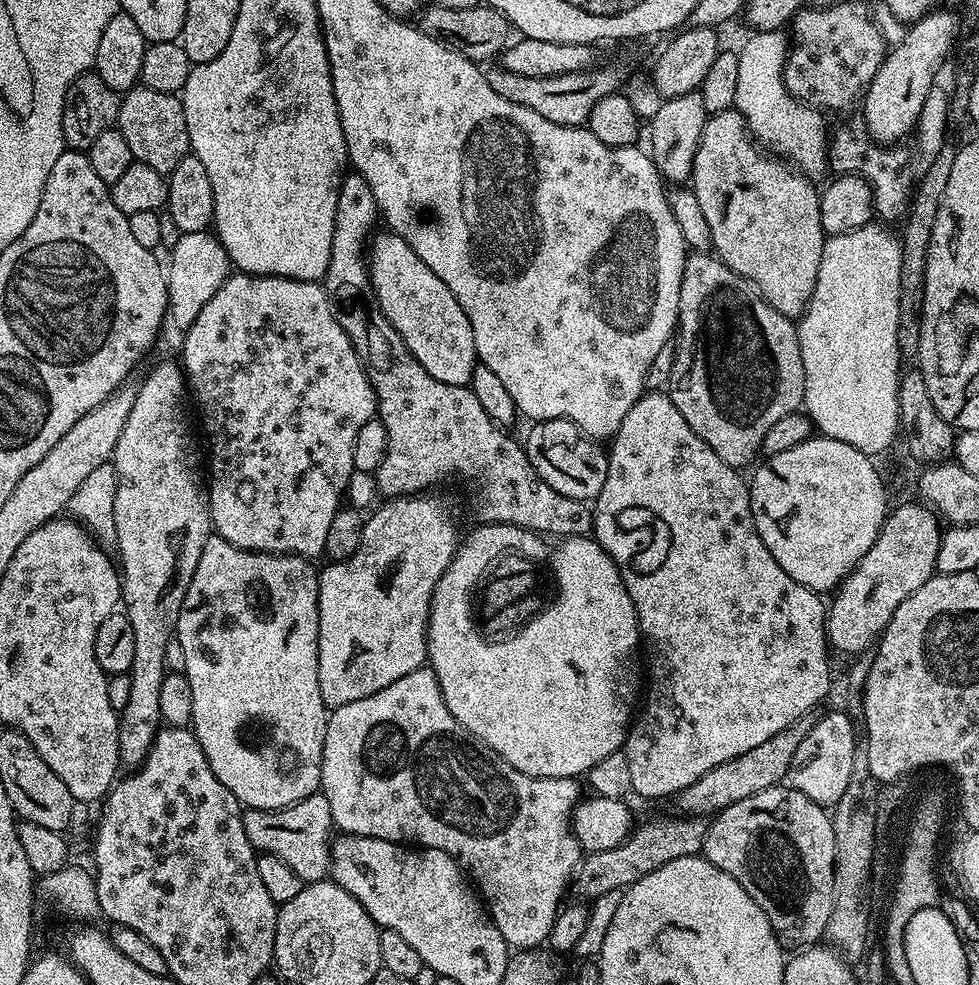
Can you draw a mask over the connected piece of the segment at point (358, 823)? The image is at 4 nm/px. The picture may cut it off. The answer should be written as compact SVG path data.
M425 666L410 670L410 674L398 678L398 682L390 682L390 686L378 690L378 694L370 694L370 698L358 698L358 702L346 702L346 706L331 709L322 746L319 791L326 798L326 802L330 802L333 825L341 833L382 838L401 846L433 848L450 854L450 858L454 858L463 868L475 891L482 897L488 915L492 917L509 949L536 950L539 949L536 948L539 944L543 945L547 941L556 916L565 903L564 891L567 888L569 891L582 859L582 849L576 841L576 835L572 833L572 812L582 799L580 784L581 781L576 778L542 778L522 774L522 770L514 770L514 766L507 764L494 750L486 747L478 737L470 734L470 730L466 730L466 726L462 726L462 722L458 722L458 718L454 718L454 714L450 714L434 670L431 666Z

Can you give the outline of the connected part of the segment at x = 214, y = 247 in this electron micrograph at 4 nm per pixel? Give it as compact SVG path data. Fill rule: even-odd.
M185 232L176 242L176 246L170 251L168 258L170 264L166 266L166 275L168 278L168 318L171 325L180 330L180 320L188 320L190 325L194 319L201 313L203 306L217 293L225 280L230 274L230 261L225 252L225 248L221 246L217 237L207 232Z

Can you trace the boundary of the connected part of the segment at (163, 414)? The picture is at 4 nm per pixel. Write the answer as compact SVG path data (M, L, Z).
M164 360L156 364L148 372L148 377L136 388L134 410L130 410L130 418L126 418L126 426L122 426L122 434L118 434L118 446L112 451L110 461L116 470L116 493L114 494L114 530L116 538L114 547L120 551L118 556L118 568L122 573L122 600L126 605L126 611L130 618L130 626L134 626L134 666L130 673L130 702L120 713L120 733L118 734L118 746L120 747L121 765L139 766L143 764L150 746L154 742L157 732L162 727L159 698L162 696L162 684L166 673L169 671L166 662L166 650L176 634L178 626L178 614L182 610L182 602L186 598L186 590L190 590L190 578L194 578L194 570L198 570L198 558L202 558L202 546L206 546L209 536L213 535L212 512L208 509L208 489L206 487L206 476L202 471L202 452L196 449L196 440L192 437L192 428L188 425L188 416L184 413L184 396L186 400L186 377L181 365L172 360Z

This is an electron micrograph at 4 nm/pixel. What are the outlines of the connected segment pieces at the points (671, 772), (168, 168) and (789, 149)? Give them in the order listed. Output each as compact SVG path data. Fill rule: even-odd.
M648 390L638 398L638 402L634 402L626 418L622 418L622 426L618 426L616 435L611 437L607 453L606 486L602 486L594 501L594 538L620 567L626 590L634 602L642 644L647 649L646 672L652 675L652 681L646 684L642 711L633 719L622 750L626 754L626 763L630 765L630 782L637 797L645 796L648 800L660 800L663 796L672 798L686 790L690 782L698 782L702 774L714 770L714 766L722 766L722 762L730 762L730 758L738 758L738 754L754 750L754 746L766 742L766 738L774 738L778 730L786 730L786 726L798 718L809 715L816 710L812 708L818 707L827 698L832 688L832 668L828 665L830 645L826 604L820 601L823 600L821 593L802 586L802 582L794 582L794 578L790 578L790 574L774 562L774 554L766 550L766 542L762 542L754 526L752 494L745 477L743 480L737 469L722 462L722 458L718 458L718 454L714 454L714 450L710 450L710 446L706 446L694 430L690 430L686 418L678 414L678 406L674 406L667 391Z
M143 86L128 89L120 101L118 127L132 151L133 161L165 174L172 172L182 158L189 155L186 114L179 95L159 92Z
M783 31L756 32L739 49L738 94L735 111L744 115L748 130L767 151L791 162L801 172L816 178L819 172L828 172L830 127L824 121L821 109L802 100L796 100L784 85L784 64L788 60L790 40Z

